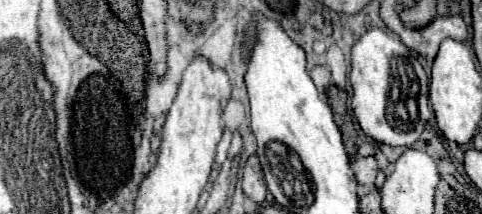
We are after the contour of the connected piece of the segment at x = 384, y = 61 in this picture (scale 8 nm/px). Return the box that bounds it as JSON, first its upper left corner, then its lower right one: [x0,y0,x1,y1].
[351,29,419,145]

